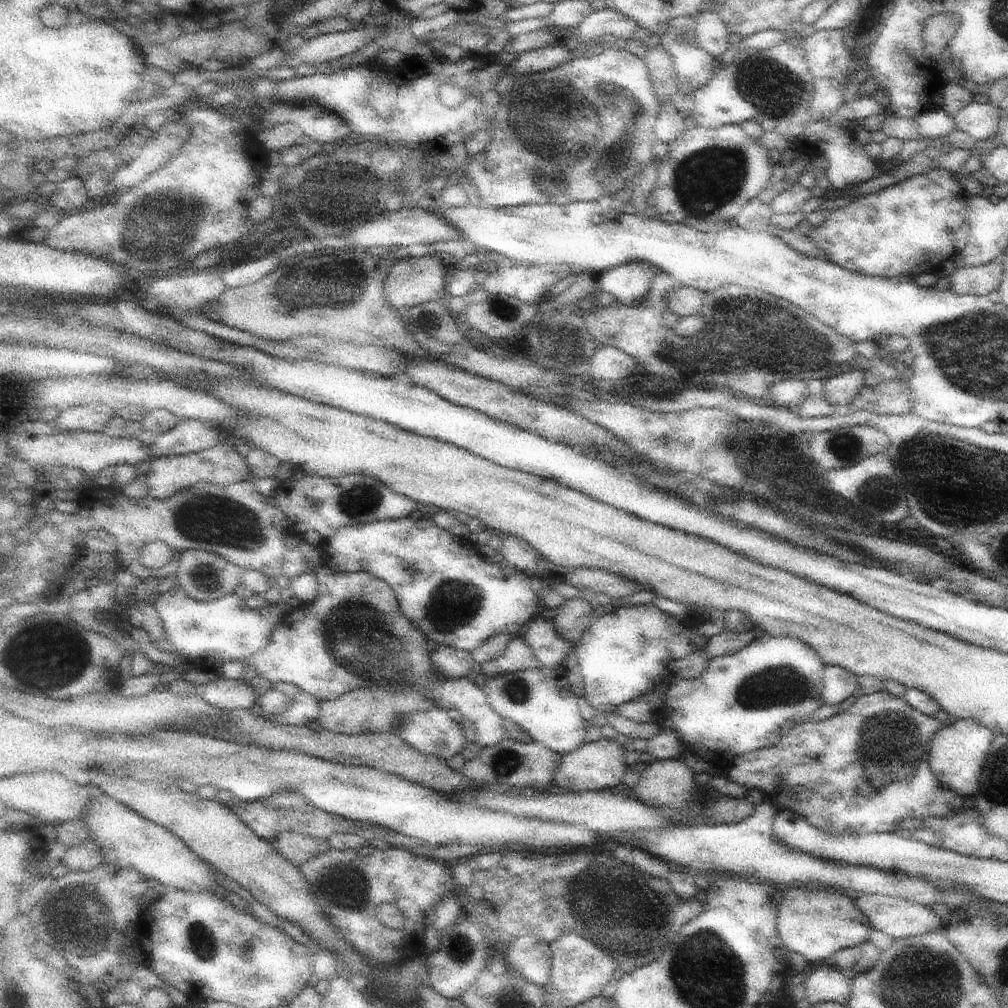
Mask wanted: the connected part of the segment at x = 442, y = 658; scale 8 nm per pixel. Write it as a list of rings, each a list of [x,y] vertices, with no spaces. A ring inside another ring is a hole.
[[[446,645],[436,647],[432,660],[433,665],[449,677],[466,677],[473,669],[477,669],[472,653],[456,647]]]

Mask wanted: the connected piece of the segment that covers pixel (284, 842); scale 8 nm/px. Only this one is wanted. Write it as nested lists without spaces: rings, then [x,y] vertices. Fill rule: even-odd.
[[[292,831],[280,833],[272,846],[297,867],[325,850],[331,849],[328,839]]]

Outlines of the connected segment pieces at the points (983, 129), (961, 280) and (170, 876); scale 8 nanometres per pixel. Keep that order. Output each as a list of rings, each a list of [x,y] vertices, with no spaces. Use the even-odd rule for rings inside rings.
[[[988,101],[970,102],[954,117],[956,129],[967,132],[974,140],[989,139],[998,130],[1000,108]]]
[[[988,263],[977,267],[960,267],[956,268],[950,276],[950,289],[957,295],[989,295],[995,297],[1002,282],[1003,264]]]
[[[93,788],[92,791],[91,803],[84,811],[82,820],[88,825],[94,844],[102,849],[108,863],[124,869],[137,870],[148,879],[154,878],[170,889],[181,891],[214,891],[220,896],[229,897],[228,890],[217,884],[218,880],[214,876],[214,872],[218,872],[218,870],[214,870],[209,862],[201,859],[193,850],[190,850],[186,846],[186,843],[182,842],[173,832],[144,818],[133,808],[126,806],[126,804],[117,798],[111,797],[106,793],[100,794],[100,792],[96,792]]]

